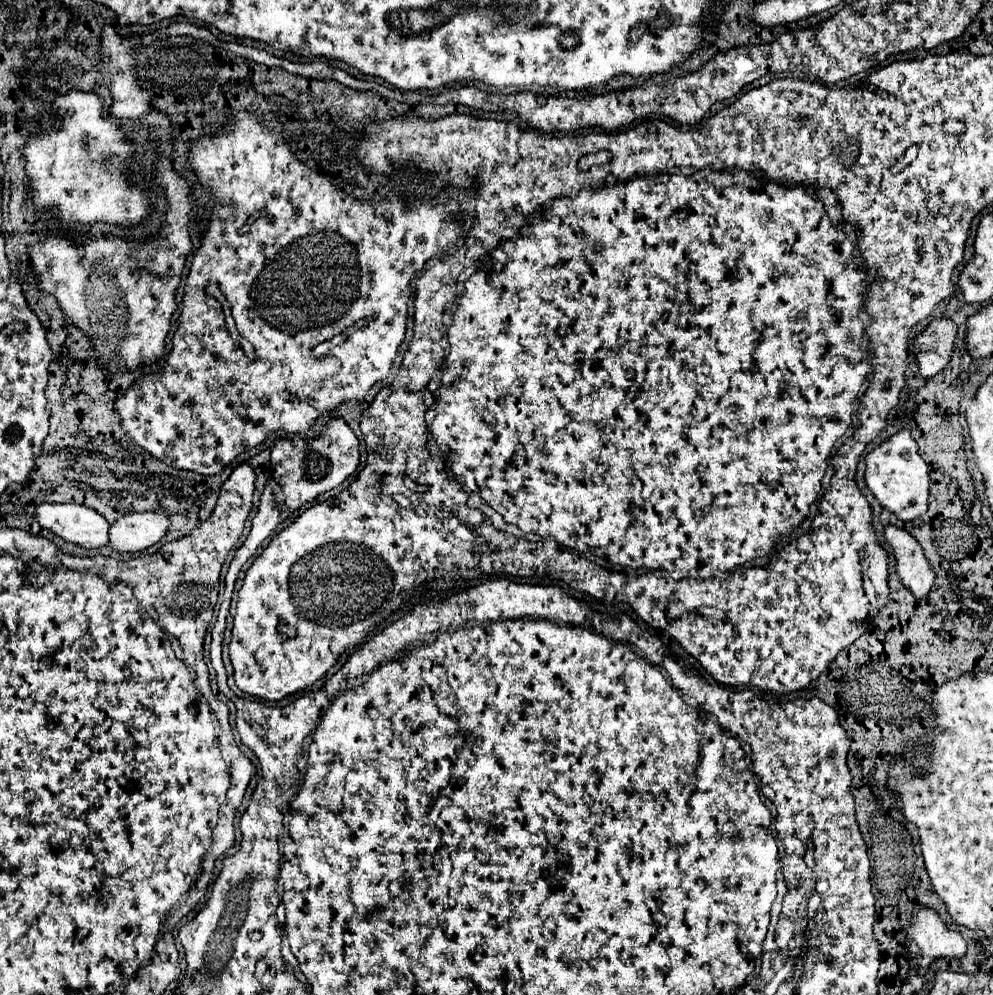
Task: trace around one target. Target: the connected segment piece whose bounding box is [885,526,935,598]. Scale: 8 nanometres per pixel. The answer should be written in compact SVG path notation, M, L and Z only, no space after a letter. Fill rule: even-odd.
M887 526L885 538L895 550L897 574L901 582L915 594L915 598L925 598L935 582L935 572L927 562L921 544L903 528Z

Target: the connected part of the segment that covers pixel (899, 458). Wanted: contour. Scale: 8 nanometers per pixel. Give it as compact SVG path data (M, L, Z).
M901 430L883 444L875 446L867 454L867 472L865 482L869 490L875 494L879 504L891 510L899 520L911 522L921 518L929 506L929 466L917 452L917 442L911 438L909 430Z

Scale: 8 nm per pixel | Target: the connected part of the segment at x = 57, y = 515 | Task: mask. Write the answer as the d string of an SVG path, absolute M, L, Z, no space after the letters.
M41 504L37 508L37 520L43 528L49 528L65 542L73 542L83 548L101 548L109 544L109 522L89 506Z

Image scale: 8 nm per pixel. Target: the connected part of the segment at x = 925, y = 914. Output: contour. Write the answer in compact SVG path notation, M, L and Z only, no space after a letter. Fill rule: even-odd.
M917 908L907 928L907 936L913 944L919 944L917 974L925 976L929 966L937 958L963 958L967 942L959 932L945 926L939 914L931 908Z

